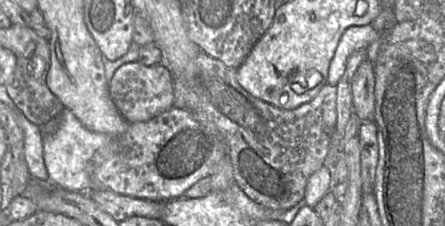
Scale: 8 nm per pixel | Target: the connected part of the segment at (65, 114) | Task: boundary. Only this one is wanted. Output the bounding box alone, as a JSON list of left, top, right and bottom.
[43,108,115,192]

